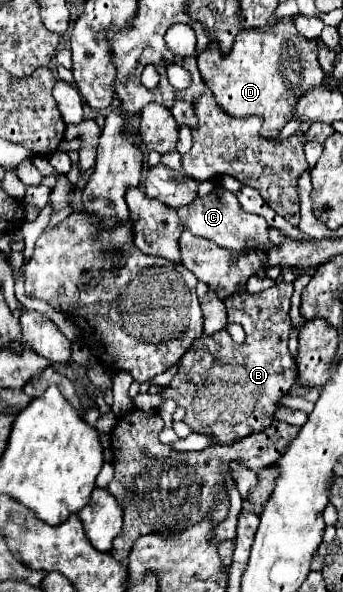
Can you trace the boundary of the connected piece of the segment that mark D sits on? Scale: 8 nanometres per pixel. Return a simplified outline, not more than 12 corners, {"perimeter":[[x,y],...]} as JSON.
{"perimeter":[[293,17],[197,55],[233,117],[277,137],[325,73]]}

